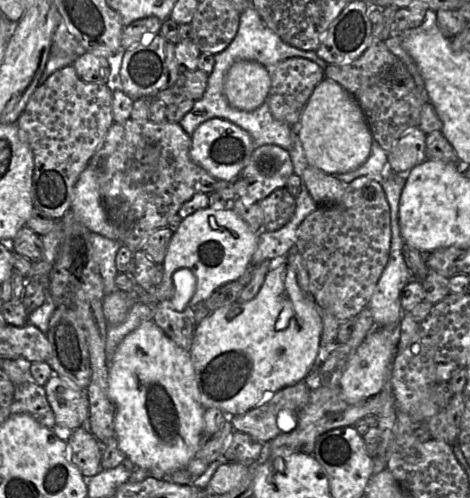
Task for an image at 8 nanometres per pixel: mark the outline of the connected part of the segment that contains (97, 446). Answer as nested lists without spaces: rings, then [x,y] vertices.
[[[86,426],[72,430],[67,441],[70,458],[82,475],[92,477],[101,470],[101,443]]]

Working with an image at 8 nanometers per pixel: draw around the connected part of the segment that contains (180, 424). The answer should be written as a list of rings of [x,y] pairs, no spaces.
[[[153,320],[143,322],[117,347],[107,393],[115,407],[114,434],[126,458],[157,479],[186,468],[197,451],[205,411],[190,351],[177,346]]]

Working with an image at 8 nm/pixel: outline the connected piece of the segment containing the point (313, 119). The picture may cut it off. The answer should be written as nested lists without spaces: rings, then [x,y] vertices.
[[[324,78],[311,94],[297,126],[309,166],[329,175],[355,170],[369,157],[373,137],[355,97],[337,82]]]

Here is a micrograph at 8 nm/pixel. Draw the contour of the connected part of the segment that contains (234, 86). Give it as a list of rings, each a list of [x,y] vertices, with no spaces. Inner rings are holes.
[[[241,60],[228,70],[224,80],[224,94],[228,103],[242,111],[253,111],[268,97],[270,72],[256,61]]]

